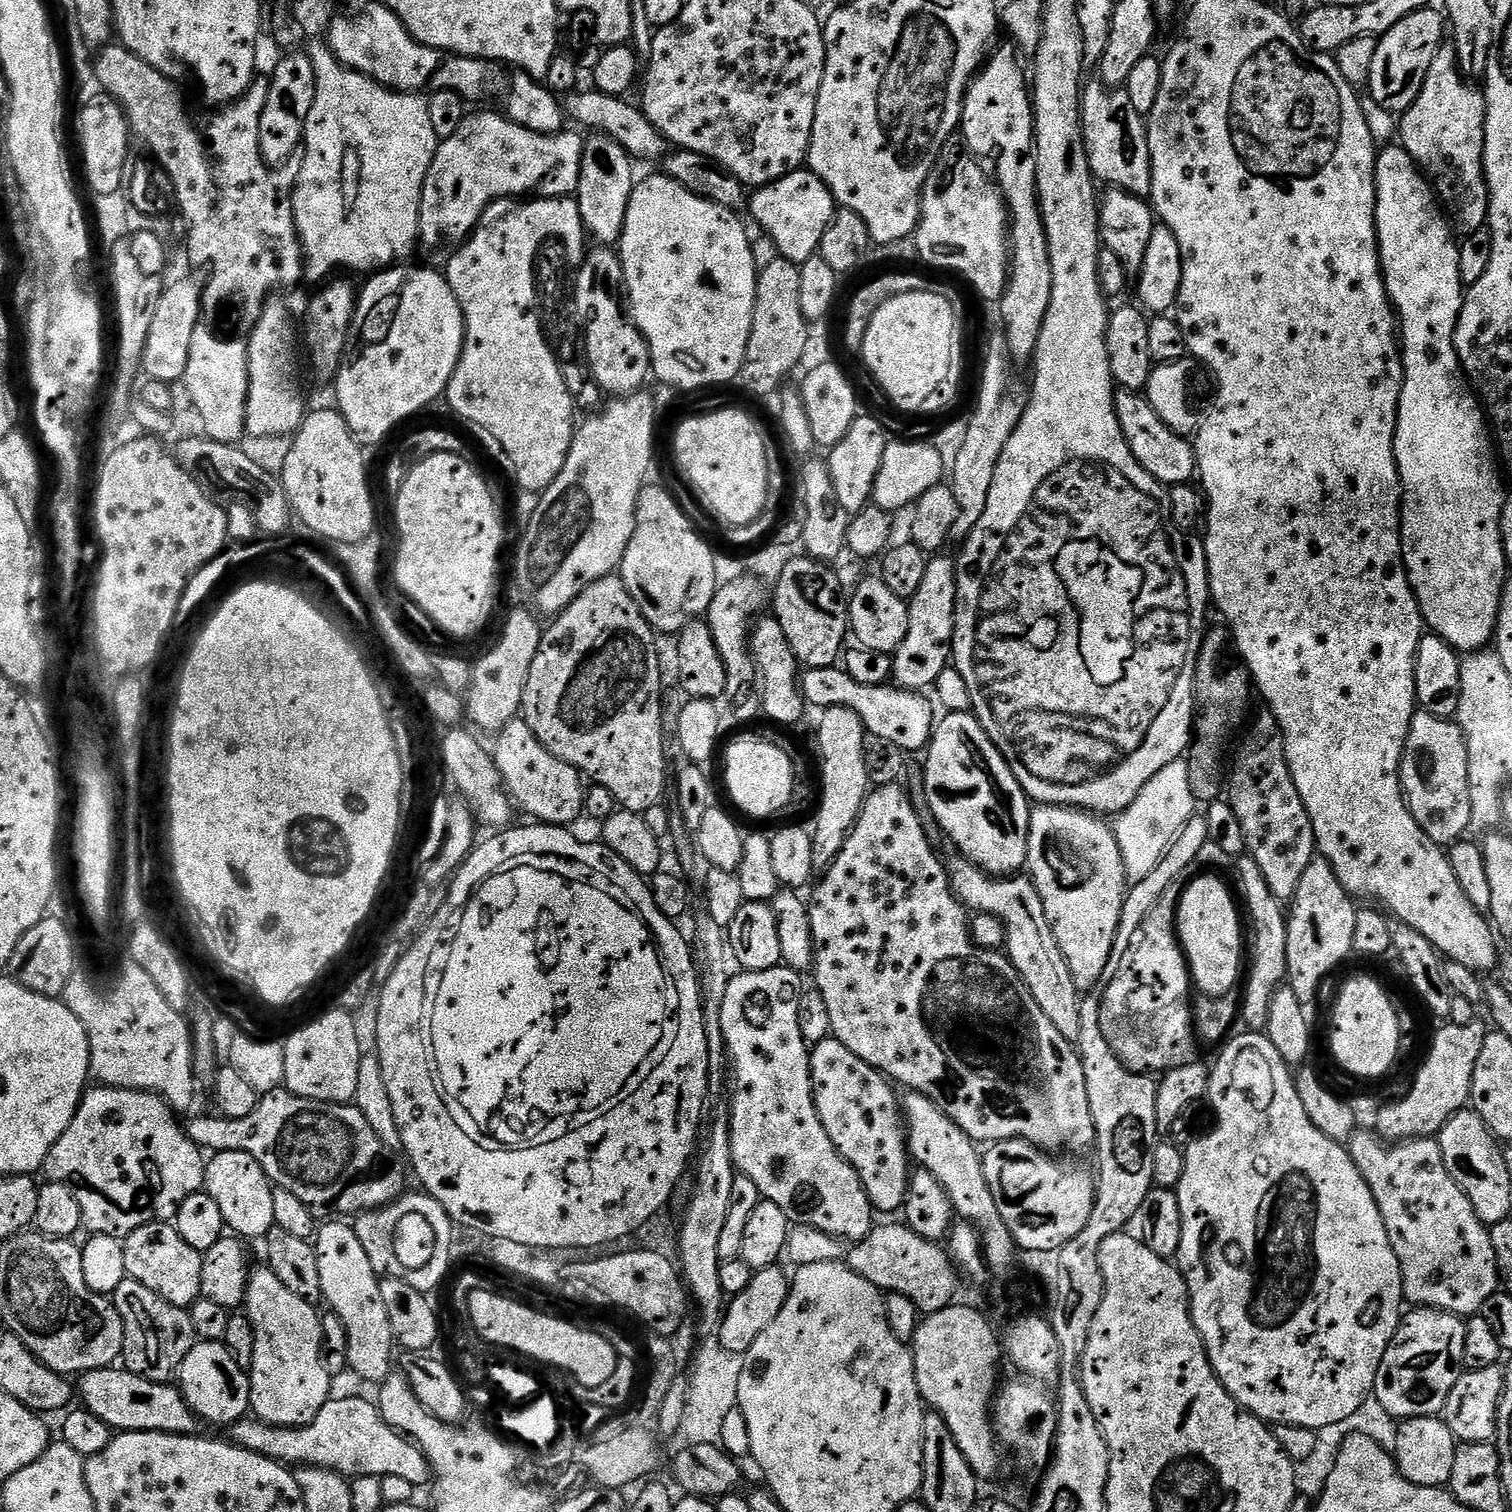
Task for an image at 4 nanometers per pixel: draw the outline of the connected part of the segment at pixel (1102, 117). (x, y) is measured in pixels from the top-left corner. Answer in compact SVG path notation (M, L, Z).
M1089 79L1080 97L1080 122L1084 130L1084 149L1088 165L1097 181L1141 198L1152 191L1152 163L1148 145L1148 125L1145 117L1134 110L1126 90L1110 90L1099 79Z

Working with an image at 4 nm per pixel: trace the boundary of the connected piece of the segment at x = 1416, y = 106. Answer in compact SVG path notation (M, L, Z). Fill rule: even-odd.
M1445 46L1434 58L1418 98L1398 120L1399 143L1434 181L1434 191L1443 207L1460 216L1480 215L1472 220L1471 227L1476 230L1485 227L1490 203L1484 173L1487 109L1483 91L1460 75L1456 49Z

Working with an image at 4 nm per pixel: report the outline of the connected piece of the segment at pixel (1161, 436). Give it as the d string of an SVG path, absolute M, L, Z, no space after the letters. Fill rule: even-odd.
M1127 390L1117 391L1116 413L1122 426L1122 434L1134 454L1146 471L1165 486L1174 484L1192 484L1196 471L1196 450L1193 441L1187 435L1176 432L1148 405L1143 395Z

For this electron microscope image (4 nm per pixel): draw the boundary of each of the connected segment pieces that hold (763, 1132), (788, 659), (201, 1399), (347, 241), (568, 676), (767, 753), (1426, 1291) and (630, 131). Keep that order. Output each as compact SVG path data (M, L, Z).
M787 966L737 973L726 986L721 1012L726 1056L730 1064L732 1060L730 1150L734 1154L736 1171L758 1186L763 1199L782 1206L793 1225L814 1226L845 1242L864 1240L874 1227L872 1203L854 1166L850 1166L850 1162L838 1154L834 1142L830 1142L814 1106L810 1044L804 1041L804 1028L800 1025L801 973Z
M764 614L755 621L750 632L750 651L756 663L763 715L768 715L776 724L798 723L806 709L804 693L800 690L802 665L790 650L790 642L786 642L786 633L775 615Z
M200 1340L193 1344L190 1354L182 1362L178 1373L178 1387L184 1393L184 1401L201 1421L231 1426L243 1420L250 1412L250 1376L234 1358L223 1343L215 1340Z
M321 42L310 49L312 64L316 74L316 97L314 106L310 106L310 118L306 118L306 130L302 159L300 160L300 177L296 179L294 189L293 208L296 211L296 228L300 231L301 243L306 253L306 272L309 277L316 280L327 281L339 268L349 268L352 272L375 273L377 270L387 269L395 265L403 256L412 252L416 239L421 239L420 233L420 199L424 189L424 180L428 176L428 161L431 161L437 147L438 140L432 133L430 114L428 113L429 101L420 94L401 94L391 88L384 87L378 81L351 68L344 67L336 59L327 43Z
M616 574L604 576L586 590L582 590L582 594L578 594L578 598L574 598L574 602L570 602L570 606L566 606L564 611L549 624L552 625L549 628L547 625L543 629L538 654L530 666L524 691L522 719L528 723L530 730L534 730L538 742L542 742L542 746L546 746L550 754L562 758L562 762L577 768L592 784L606 786L606 790L614 794L617 805L623 811L643 814L646 810L650 810L650 806L659 804L665 799L664 783L668 780L668 764L664 761L664 712L660 709L660 652L656 649L657 633L640 612L640 607L634 602L634 598L630 598L623 580Z
M740 736L723 749L724 784L732 800L748 816L772 816L792 804L794 770L790 758L778 743L759 740L756 736Z
M1358 1130L1352 1135L1347 1149L1370 1186L1374 1202L1378 1202L1390 1246L1394 1246L1402 1270L1405 1301L1412 1306L1453 1312L1461 1318L1477 1315L1501 1287L1500 1267L1496 1264L1491 1231L1480 1221L1478 1214L1474 1214L1474 1206L1470 1206L1470 1198L1466 1198L1458 1182L1450 1178L1439 1139L1405 1140L1389 1146L1375 1131Z
M577 90L571 93L566 100L567 115L571 119L573 116L581 124L579 125L581 129L592 128L588 130L601 136L609 136L611 140L617 140L628 155L637 161L656 159L659 161L669 151L670 145L664 135L648 121L635 103L634 105L627 104L629 101L622 96L611 96L599 90L591 91Z

